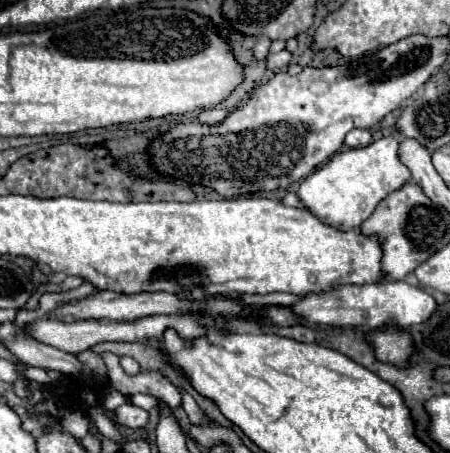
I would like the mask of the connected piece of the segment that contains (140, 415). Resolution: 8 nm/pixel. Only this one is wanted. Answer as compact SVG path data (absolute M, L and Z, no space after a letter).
M123 404L113 414L115 414L115 420L113 420L115 424L127 426L127 428L133 428L133 430L143 428L147 424L147 420L149 420L149 414L145 410L141 410L141 408L133 406L133 404Z

